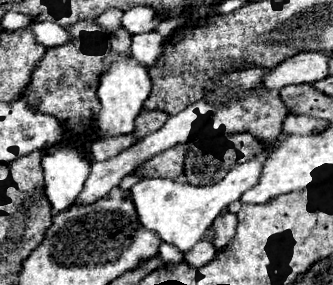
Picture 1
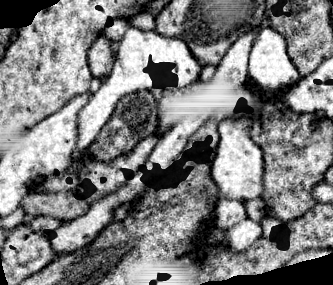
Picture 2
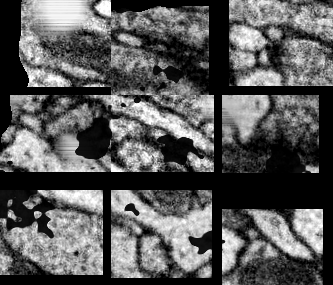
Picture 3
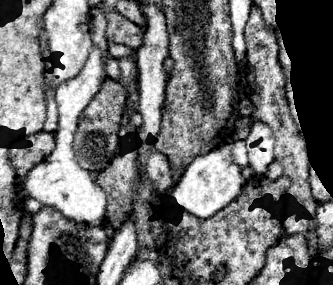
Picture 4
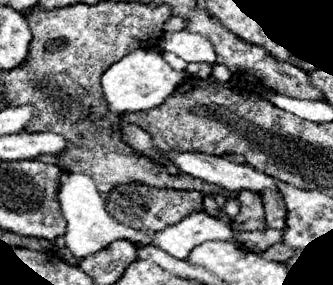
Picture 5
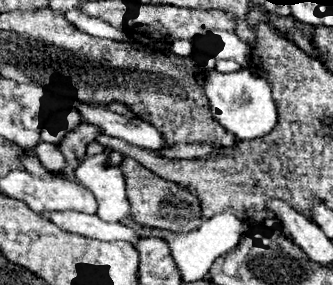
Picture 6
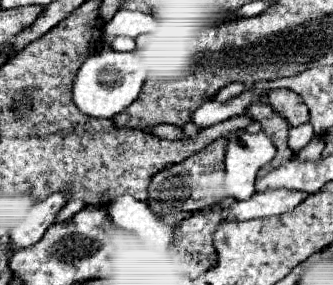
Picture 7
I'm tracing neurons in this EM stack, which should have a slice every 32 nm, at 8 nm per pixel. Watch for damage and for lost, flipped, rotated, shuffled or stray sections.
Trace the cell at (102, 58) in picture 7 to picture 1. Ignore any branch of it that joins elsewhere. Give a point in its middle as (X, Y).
(123, 86)

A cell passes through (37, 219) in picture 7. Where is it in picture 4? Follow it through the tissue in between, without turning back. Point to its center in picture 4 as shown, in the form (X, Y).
(123, 248)

